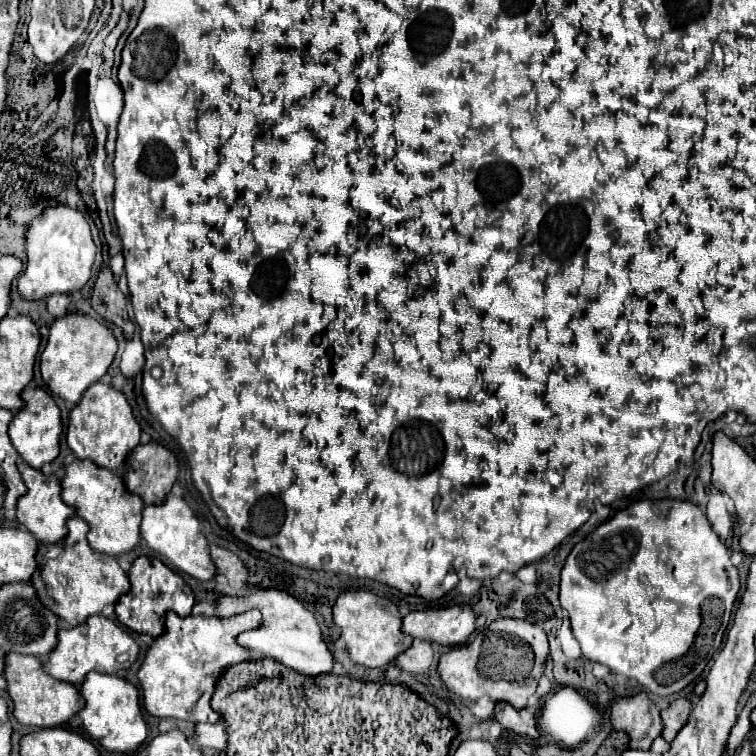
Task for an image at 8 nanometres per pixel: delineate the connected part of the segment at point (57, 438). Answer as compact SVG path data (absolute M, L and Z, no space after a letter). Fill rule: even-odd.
M25 388L21 392L21 398L25 400L25 406L21 408L21 412L15 414L9 426L9 436L11 436L13 446L21 454L21 458L29 462L29 466L41 468L43 464L53 462L59 456L59 442L61 442L61 432L63 432L61 412L53 396L43 388Z

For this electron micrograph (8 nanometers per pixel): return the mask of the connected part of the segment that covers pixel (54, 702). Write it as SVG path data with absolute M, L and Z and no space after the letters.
M9 654L5 662L5 678L9 696L13 700L13 714L21 724L35 728L61 726L77 716L77 708L81 708L81 692L77 692L77 686L59 682L57 678L45 674L43 664L37 656Z

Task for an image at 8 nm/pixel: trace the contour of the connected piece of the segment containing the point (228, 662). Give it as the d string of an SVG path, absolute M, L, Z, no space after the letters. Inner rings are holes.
M249 610L239 616L187 616L181 618L175 612L167 614L165 634L155 638L147 650L145 662L139 670L143 686L143 704L151 716L191 720L191 722L221 722L221 714L211 708L211 696L217 680L229 670L229 666L251 660L249 650L237 644L237 636L249 628L261 626L261 614Z

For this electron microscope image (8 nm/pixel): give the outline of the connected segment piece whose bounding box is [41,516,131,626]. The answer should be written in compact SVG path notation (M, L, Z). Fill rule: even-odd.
M73 516L69 520L69 534L63 540L63 552L55 560L47 560L41 568L41 576L47 582L47 598L41 598L47 608L51 608L61 620L69 622L71 626L85 624L85 620L93 614L99 614L103 606L115 604L119 596L129 592L131 584L127 578L127 572L117 564L113 556L99 554L93 548L89 548L87 532L89 524L85 524L79 516ZM55 574L63 574L69 580L69 588L63 588Z

